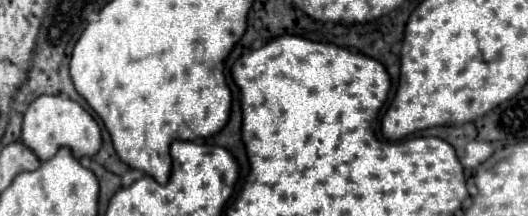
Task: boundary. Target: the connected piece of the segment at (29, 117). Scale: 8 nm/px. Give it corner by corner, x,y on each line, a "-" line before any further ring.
40,95
36,101
30,103
28,111
24,113
22,123
22,143
26,143
42,161
56,155
60,147
70,147
74,155
94,157
102,147
102,129
98,121
76,101
64,95

